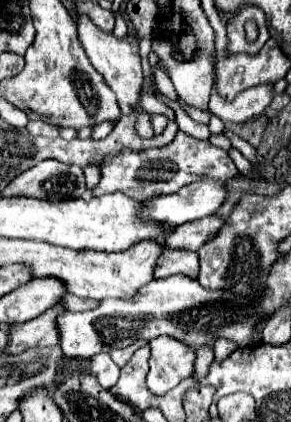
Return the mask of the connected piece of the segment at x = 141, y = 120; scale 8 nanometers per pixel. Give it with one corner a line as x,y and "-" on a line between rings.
140,114
139,117
137,117
135,129
137,129
137,133
139,133
141,137
151,137
151,135
153,135
153,127
151,127
151,121
149,121
149,114
148,116

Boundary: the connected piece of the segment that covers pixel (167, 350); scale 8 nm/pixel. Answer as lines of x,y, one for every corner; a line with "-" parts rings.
157,337
151,343
149,357
149,375
147,387
153,395
165,395
183,379
193,375
195,351
191,347
183,347
183,343
175,343
175,339

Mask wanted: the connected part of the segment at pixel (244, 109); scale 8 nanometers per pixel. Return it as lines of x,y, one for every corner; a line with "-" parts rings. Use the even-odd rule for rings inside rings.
262,84
251,87
241,92
235,99
235,103
225,103
215,95
215,87
211,91
209,109
215,113
221,121
247,121
251,117
257,117
263,113
263,109
273,99
273,84

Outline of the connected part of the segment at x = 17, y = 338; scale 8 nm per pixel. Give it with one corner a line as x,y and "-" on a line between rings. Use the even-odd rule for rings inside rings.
55,305
47,309
43,315
25,321
15,323
9,327
9,347
7,351
13,355
19,355
31,347
53,347
59,345
59,329
57,329
57,317
65,311
61,305

